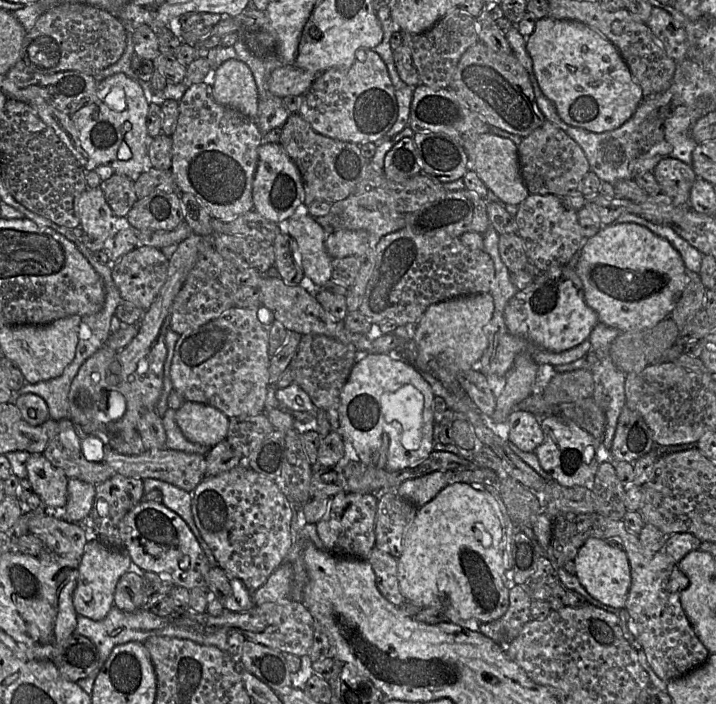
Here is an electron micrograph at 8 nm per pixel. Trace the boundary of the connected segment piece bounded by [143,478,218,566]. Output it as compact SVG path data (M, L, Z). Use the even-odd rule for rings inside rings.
M155 478L144 479L143 484L145 494L153 489L159 489L162 492L162 503L177 513L188 524L205 556L207 557L209 564L211 566L218 566L211 549L203 539L194 522L191 508L192 493L183 490L171 483Z

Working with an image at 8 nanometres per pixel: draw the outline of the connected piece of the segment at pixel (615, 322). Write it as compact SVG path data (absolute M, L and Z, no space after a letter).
M612 223L586 239L575 270L583 284L585 302L597 313L599 322L621 333L649 329L669 318L685 288L687 275L682 257L673 245L636 223Z

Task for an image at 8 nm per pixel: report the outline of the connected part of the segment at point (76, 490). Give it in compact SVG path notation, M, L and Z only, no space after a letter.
M70 478L67 492L67 504L59 515L68 522L84 522L89 517L94 505L95 485Z

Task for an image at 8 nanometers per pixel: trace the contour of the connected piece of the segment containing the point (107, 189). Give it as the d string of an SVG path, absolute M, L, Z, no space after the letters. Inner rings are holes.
M114 173L103 180L99 187L118 218L125 218L138 200L134 190L134 181L125 175Z

